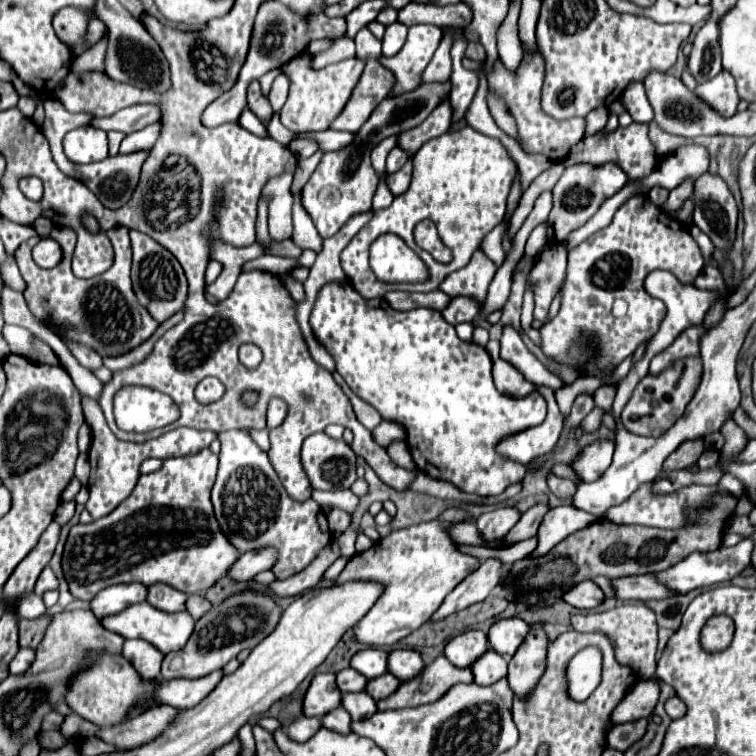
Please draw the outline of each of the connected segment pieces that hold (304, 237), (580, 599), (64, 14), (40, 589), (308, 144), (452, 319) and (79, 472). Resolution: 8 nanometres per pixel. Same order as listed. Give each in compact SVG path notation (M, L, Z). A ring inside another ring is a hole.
M301 191L293 195L292 220L293 220L293 243L299 245L301 249L313 249L319 253L321 247L321 237L309 219L309 213L303 211L301 203Z
M583 581L583 583L577 583L575 587L571 587L563 595L563 601L567 601L573 607L579 607L579 609L595 609L605 601L605 593L593 581Z
M75 7L61 9L53 17L55 33L63 39L63 43L71 43L73 47L77 47L75 57L85 51L85 47L83 47L83 29L85 27L87 27L87 13L79 11Z
M45 567L45 569L43 569L43 573L41 573L41 575L39 575L39 579L37 579L35 595L43 595L45 591L53 591L53 589L57 589L57 587L59 587L59 583L57 583L55 573L53 573L49 567Z
M311 140L292 141L289 148L299 159L309 158L318 149L317 144Z
M455 297L451 303L441 311L447 323L457 325L465 321L473 321L479 315L479 301L475 297Z
M81 445L79 447L79 457L77 457L77 465L75 465L75 477L79 479L79 483L85 487L87 479L89 479L89 461L87 461L87 451L89 447Z

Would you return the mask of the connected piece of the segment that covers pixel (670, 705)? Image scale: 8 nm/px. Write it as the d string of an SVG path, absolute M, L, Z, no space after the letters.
M671 697L671 699L665 703L665 711L667 711L667 715L669 715L671 719L679 719L679 717L685 715L687 707L685 707L685 703L683 703L679 697Z

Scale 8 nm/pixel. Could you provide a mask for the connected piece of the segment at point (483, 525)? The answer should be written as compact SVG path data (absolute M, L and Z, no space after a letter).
M501 507L489 513L483 513L475 523L479 529L479 535L483 541L493 541L493 539L501 539L517 521L519 521L521 513L513 507Z

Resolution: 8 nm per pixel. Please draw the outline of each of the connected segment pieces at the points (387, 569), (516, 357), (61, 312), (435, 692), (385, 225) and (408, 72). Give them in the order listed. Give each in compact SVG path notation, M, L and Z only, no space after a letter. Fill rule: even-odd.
M445 511L435 523L397 529L385 539L379 539L371 549L355 553L349 559L333 585L343 585L347 581L373 581L383 585L381 597L353 627L355 641L369 647L381 647L393 645L395 641L407 637L411 631L419 629L431 617L431 613L437 611L447 593L451 593L471 571L481 565L475 557L461 555L449 535L443 531L445 525L463 519L467 519L463 511Z
M511 327L503 329L503 337L501 337L501 357L505 361L509 361L511 365L515 365L531 383L539 383L539 385L547 385L551 389L561 389L565 387L565 383L549 373L545 369L545 365L525 347L525 343L521 341L519 333L513 331Z
M55 227L53 237L63 247L63 259L53 269L41 269L35 265L31 252L33 247L41 240L34 236L23 241L15 251L15 261L19 265L19 271L23 279L27 281L27 305L33 313L33 317L51 329L61 339L67 339L69 343L79 343L101 357L115 357L125 355L131 349L145 343L159 327L151 319L151 327L143 327L143 307L139 305L133 285L131 285L131 239L127 227L113 227L111 229L111 243L115 249L115 261L113 265L97 277L91 279L77 279L71 271L71 259L75 249L75 231L67 227Z
M441 655L431 665L425 667L423 677L417 675L415 679L401 683L399 691L395 691L391 699L379 701L377 707L379 711L389 711L389 709L419 707L419 705L435 703L457 683L473 683L471 669L459 669Z
M471 127L453 133L443 133L441 137L427 141L413 157L413 179L409 189L403 195L397 195L389 205L389 209L375 211L373 219L341 251L341 267L347 279L363 297L383 297L387 291L393 289L421 291L421 293L439 289L439 285L449 273L469 263L475 249L481 247L483 237L503 221L513 177L515 177L515 165L505 147L497 139L487 137ZM423 219L435 221L441 241L453 253L451 263L439 263L425 249L417 247L413 239L413 229ZM383 233L399 235L425 261L425 265L429 267L429 281L383 283L375 277L375 273L369 267L369 245L375 241L375 237Z
M435 25L409 27L409 35L403 49L395 57L387 59L387 67L397 77L397 87L393 87L389 97L399 95L403 91L413 91L421 85L421 73L431 61L442 36L442 29Z

